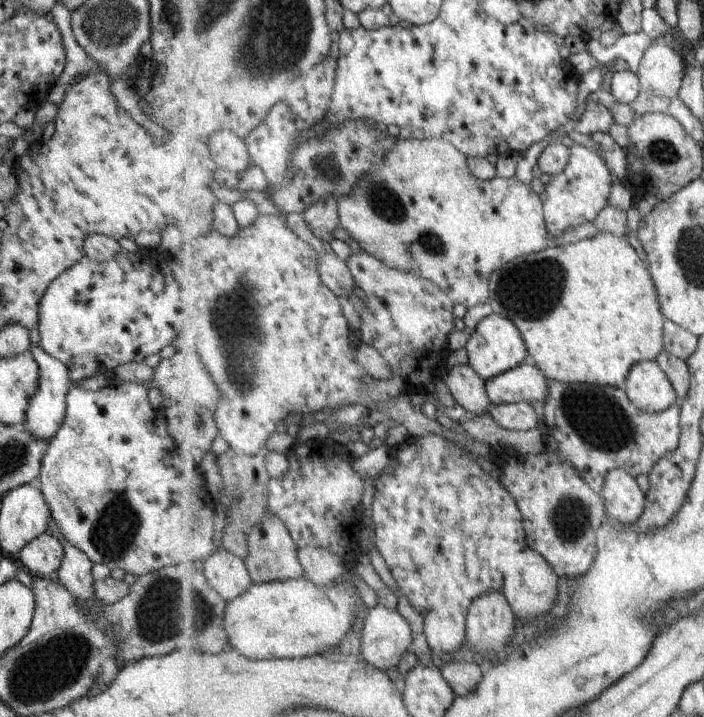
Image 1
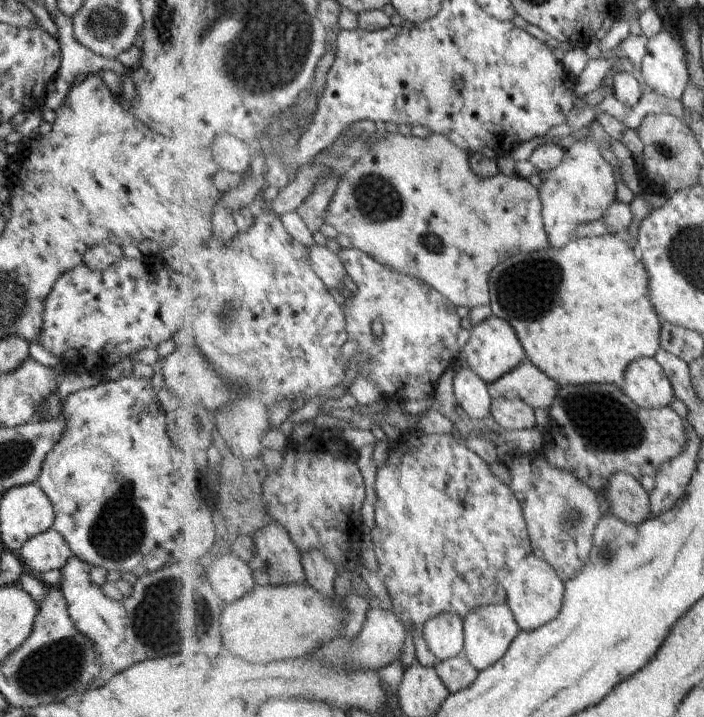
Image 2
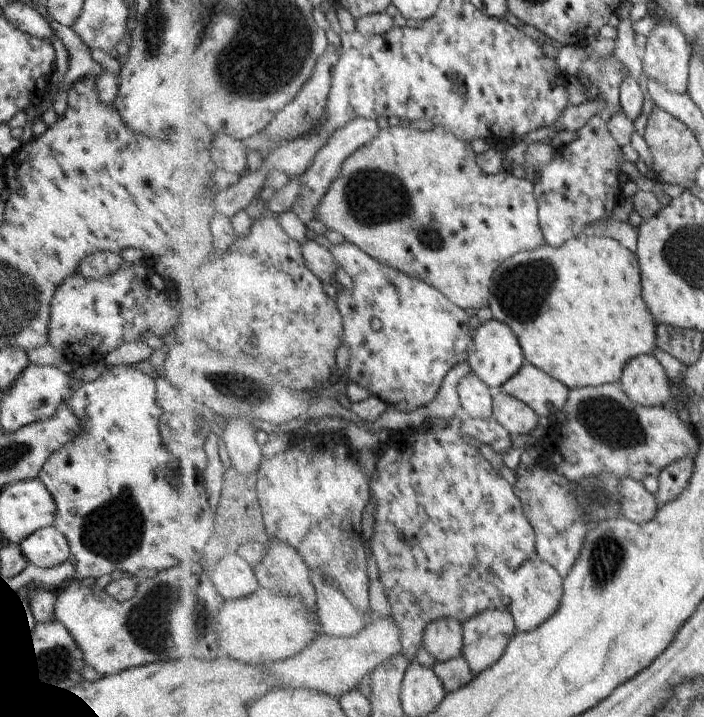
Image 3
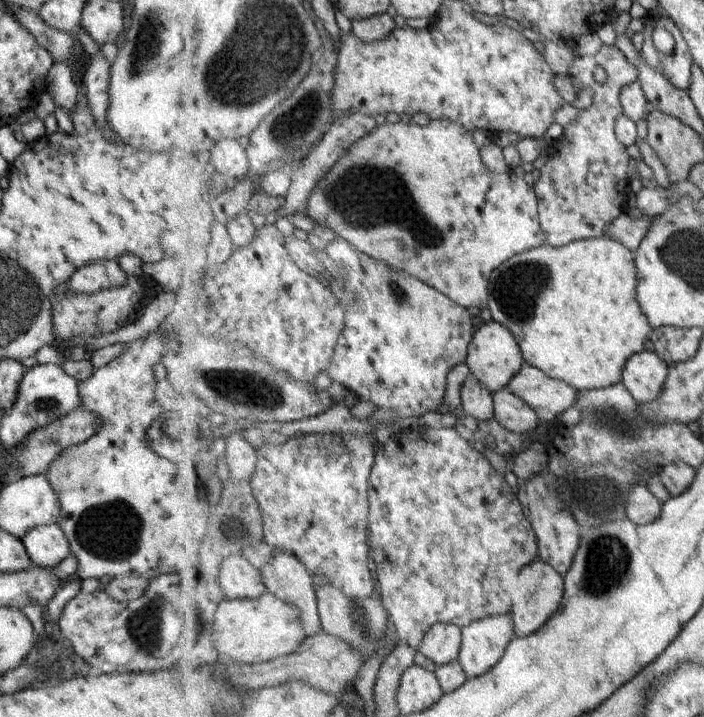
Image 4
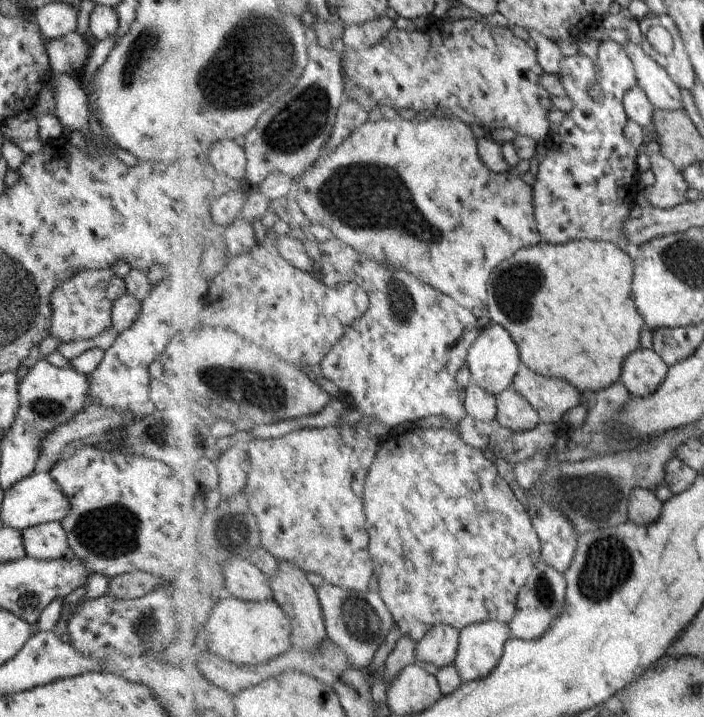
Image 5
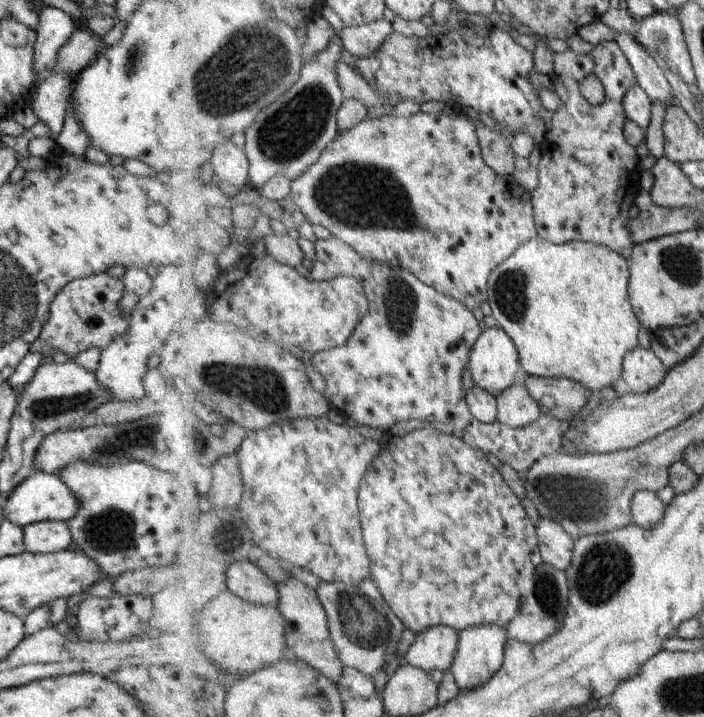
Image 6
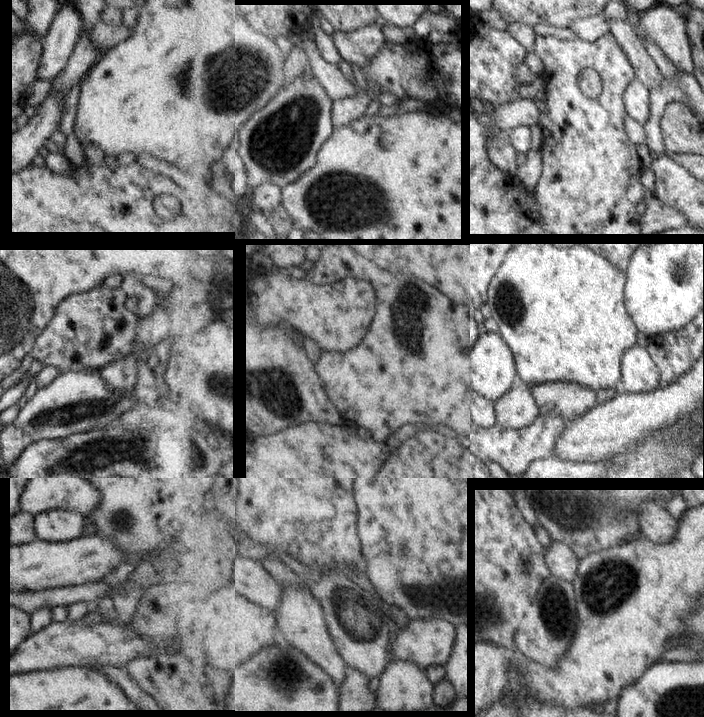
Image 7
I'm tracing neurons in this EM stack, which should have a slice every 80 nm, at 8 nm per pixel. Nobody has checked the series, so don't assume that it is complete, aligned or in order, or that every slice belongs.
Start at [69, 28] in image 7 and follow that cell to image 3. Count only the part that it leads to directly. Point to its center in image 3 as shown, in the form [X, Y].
[64, 4]

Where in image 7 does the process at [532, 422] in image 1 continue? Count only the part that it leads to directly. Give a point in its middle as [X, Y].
[517, 410]

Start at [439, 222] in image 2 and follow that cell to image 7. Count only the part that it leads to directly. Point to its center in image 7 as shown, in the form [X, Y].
[406, 194]

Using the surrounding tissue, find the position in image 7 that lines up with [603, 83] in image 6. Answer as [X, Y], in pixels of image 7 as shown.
[603, 78]

